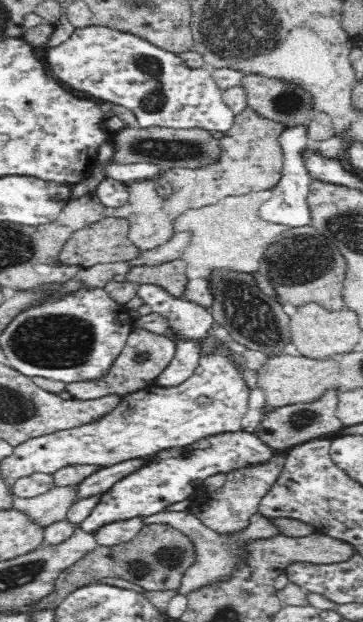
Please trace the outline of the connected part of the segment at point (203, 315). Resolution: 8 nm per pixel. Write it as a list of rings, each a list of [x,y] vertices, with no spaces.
[[[151,283],[141,284],[136,290],[136,295],[143,300],[143,303],[152,307],[153,312],[159,313],[159,315],[166,319],[168,327],[172,329],[174,334],[174,357],[171,363],[156,377],[154,385],[160,388],[181,385],[195,373],[195,369],[199,365],[202,357],[202,345],[211,336],[211,325],[214,322],[214,317],[206,306],[197,305],[183,298],[172,296],[161,285],[153,285]]]

